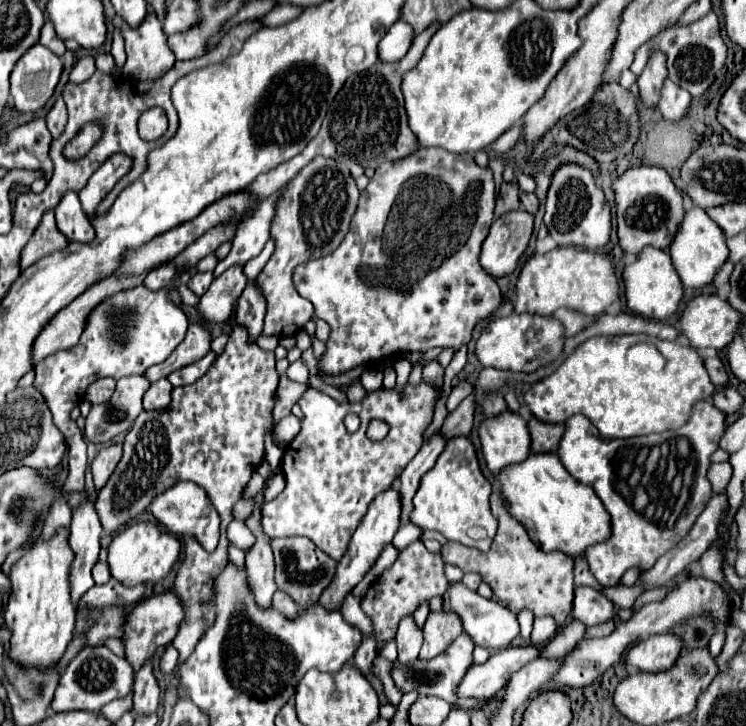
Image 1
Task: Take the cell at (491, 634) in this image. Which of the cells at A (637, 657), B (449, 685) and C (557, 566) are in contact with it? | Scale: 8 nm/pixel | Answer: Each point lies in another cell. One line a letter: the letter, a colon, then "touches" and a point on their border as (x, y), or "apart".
A: apart
B: touches (469, 637)
C: touches (505, 605)

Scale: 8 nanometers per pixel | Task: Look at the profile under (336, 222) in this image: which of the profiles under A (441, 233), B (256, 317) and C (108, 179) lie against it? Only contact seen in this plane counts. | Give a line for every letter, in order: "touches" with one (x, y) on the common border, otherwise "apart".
A: touches (320, 257)
B: touches (265, 304)
C: apart

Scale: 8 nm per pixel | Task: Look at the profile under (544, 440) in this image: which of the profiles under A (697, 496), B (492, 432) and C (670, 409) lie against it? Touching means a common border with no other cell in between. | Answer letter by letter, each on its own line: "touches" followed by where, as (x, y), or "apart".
A: touches (560, 437)
B: touches (529, 437)
C: touches (547, 421)

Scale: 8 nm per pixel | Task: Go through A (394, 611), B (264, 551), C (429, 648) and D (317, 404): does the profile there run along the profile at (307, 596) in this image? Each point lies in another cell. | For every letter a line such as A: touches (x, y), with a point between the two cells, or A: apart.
A: apart
B: touches (274, 564)
C: apart
D: touches (311, 541)

